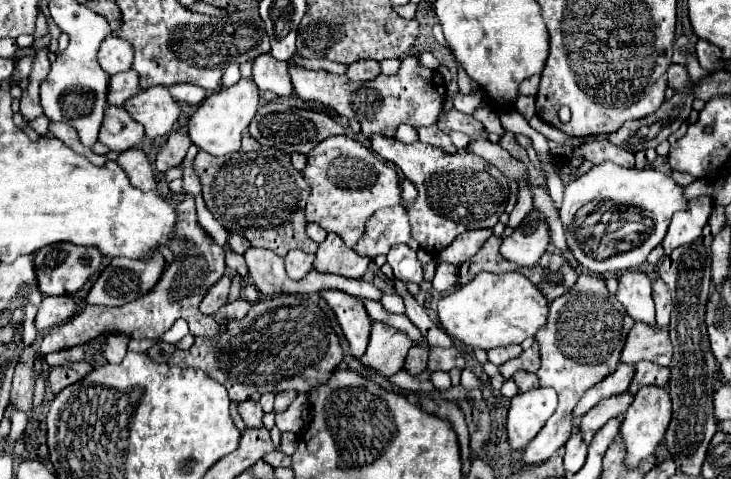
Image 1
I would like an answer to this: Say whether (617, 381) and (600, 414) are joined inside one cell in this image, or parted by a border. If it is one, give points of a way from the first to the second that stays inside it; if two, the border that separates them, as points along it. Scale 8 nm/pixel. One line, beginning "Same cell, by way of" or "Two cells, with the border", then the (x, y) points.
Two cells, with the border (581, 417), (595, 407), (597, 403), (607, 400), (609, 397), (620, 395), (628, 390)

